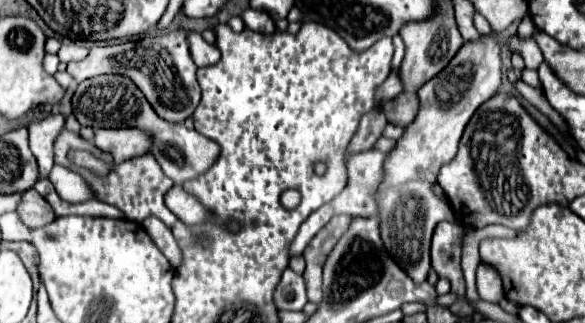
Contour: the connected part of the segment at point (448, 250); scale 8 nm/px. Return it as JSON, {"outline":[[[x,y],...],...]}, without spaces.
{"outline":[[[440,222],[434,228],[432,236],[432,268],[440,278],[448,278],[452,292],[464,296],[464,276],[460,268],[460,250],[462,250],[464,228],[454,222]]]}

